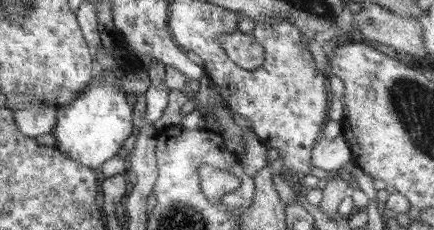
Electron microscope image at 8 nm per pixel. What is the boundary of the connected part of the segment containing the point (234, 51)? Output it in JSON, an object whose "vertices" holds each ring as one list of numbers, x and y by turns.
{"vertices":[[235,31,219,38,227,56,245,70,257,70,265,60,263,46,251,34]]}

